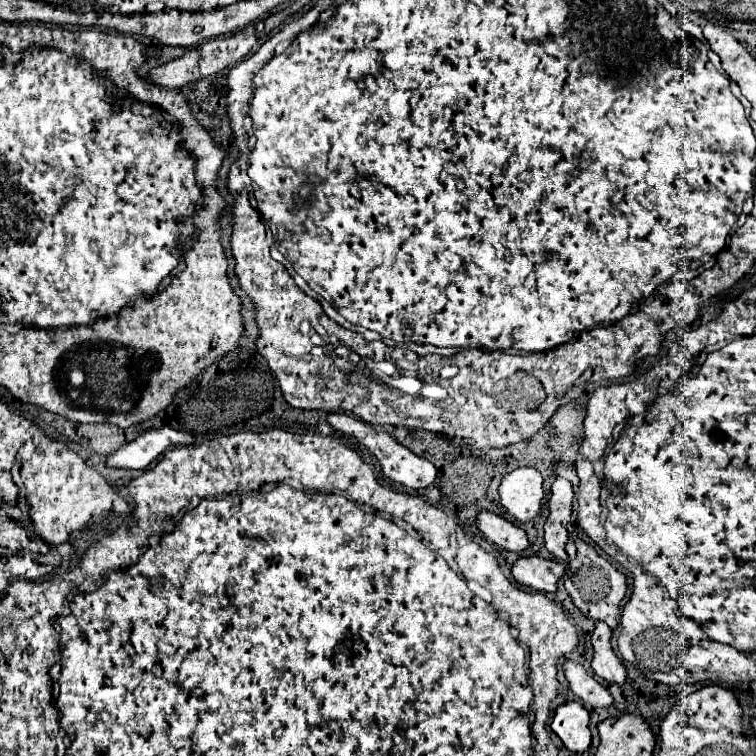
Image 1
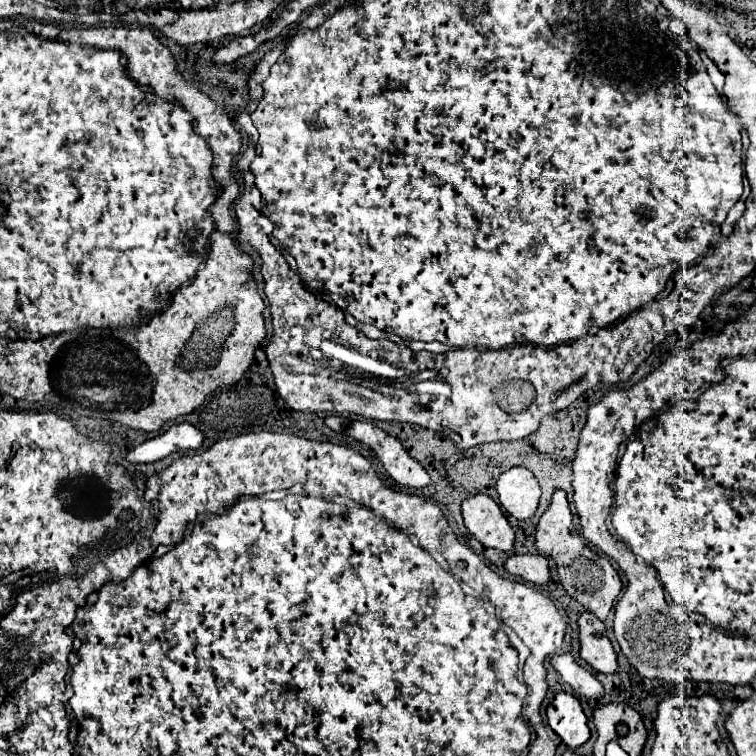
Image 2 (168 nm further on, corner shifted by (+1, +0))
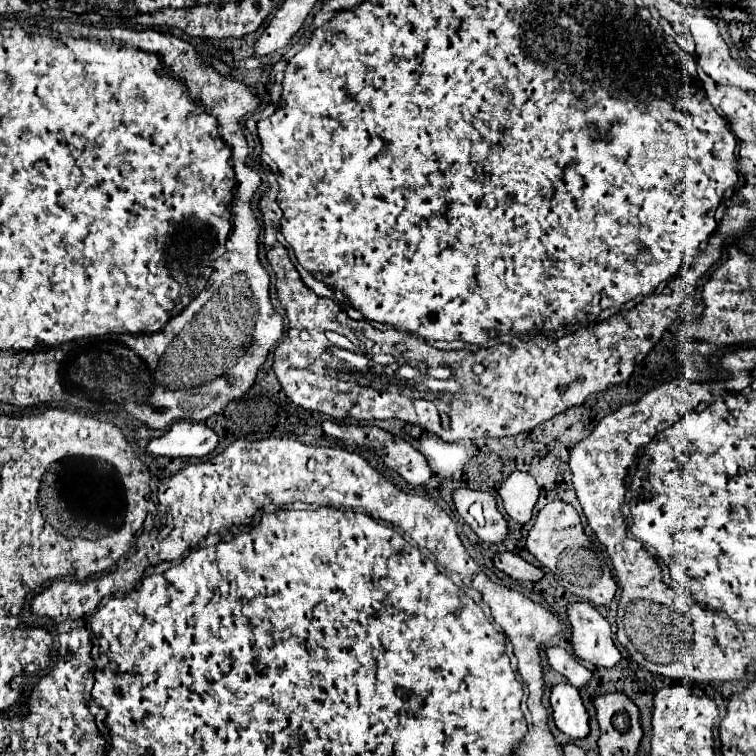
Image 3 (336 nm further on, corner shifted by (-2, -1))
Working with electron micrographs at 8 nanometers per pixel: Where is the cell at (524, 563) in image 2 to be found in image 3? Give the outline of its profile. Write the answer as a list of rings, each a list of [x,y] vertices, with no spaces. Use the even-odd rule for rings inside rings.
[[[497,552],[493,556],[493,566],[519,582],[537,582],[543,578],[541,568],[529,564],[527,560],[523,560],[521,556],[517,556],[513,552]]]

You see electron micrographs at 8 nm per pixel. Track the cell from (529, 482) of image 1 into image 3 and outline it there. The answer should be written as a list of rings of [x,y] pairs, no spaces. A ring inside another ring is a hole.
[[[513,472],[501,484],[499,496],[503,500],[505,512],[513,520],[525,524],[533,516],[533,508],[535,508],[535,502],[539,498],[539,486],[537,486],[537,482],[533,480],[531,474],[527,474],[527,472]]]

